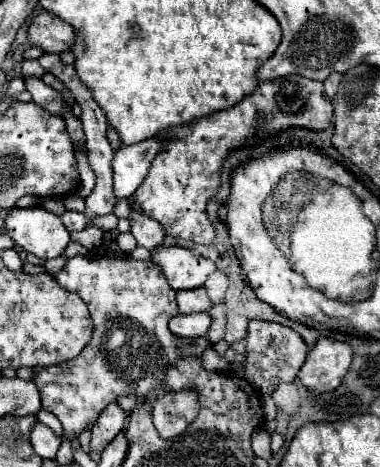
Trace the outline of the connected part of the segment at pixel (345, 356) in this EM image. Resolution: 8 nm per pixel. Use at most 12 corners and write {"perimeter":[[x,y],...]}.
{"perimeter":[[320,337],[298,379],[314,395],[334,391],[352,347]]}

